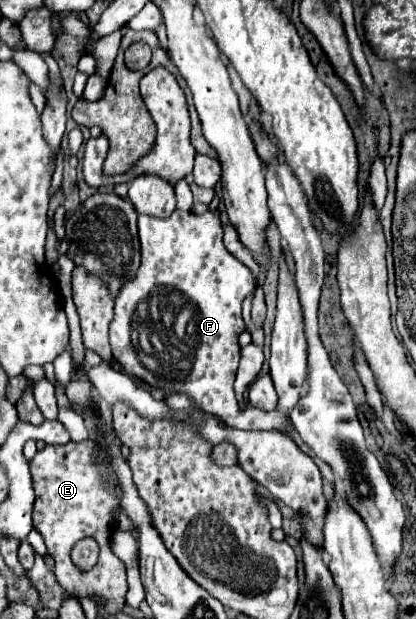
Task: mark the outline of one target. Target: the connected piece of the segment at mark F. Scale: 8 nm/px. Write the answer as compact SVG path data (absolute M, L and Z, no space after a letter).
M175 209L171 217L167 219L159 219L159 217L151 217L151 215L139 215L139 221L137 221L137 229L139 229L139 243L141 243L141 265L135 273L135 277L131 281L127 281L125 285L121 285L117 297L115 297L115 317L113 321L109 323L109 341L111 341L111 349L113 349L113 357L117 357L125 369L127 375L133 375L137 379L143 379L145 383L149 383L151 387L161 387L165 391L171 391L171 393L185 393L189 397L193 397L193 401L205 409L207 413L211 415L217 415L221 417L227 425L231 427L237 427L237 429L249 429L249 431L269 431L269 429L281 429L283 433L287 433L289 429L289 435L293 441L299 443L299 447L317 463L317 467L321 469L321 475L323 479L333 479L331 475L331 467L317 459L317 455L313 455L313 451L299 439L297 431L293 427L289 427L291 423L287 423L285 415L281 411L259 411L259 409L245 409L245 411L239 411L237 407L237 399L235 399L234 381L237 373L237 365L239 365L239 343L237 343L237 337L239 333L245 329L245 323L241 319L241 303L243 299L253 291L253 277L251 277L251 271L239 263L223 245L223 225L221 225L221 219L219 219L219 213L211 213L211 211L205 211L203 215L195 215L191 211L181 211L181 209Z

